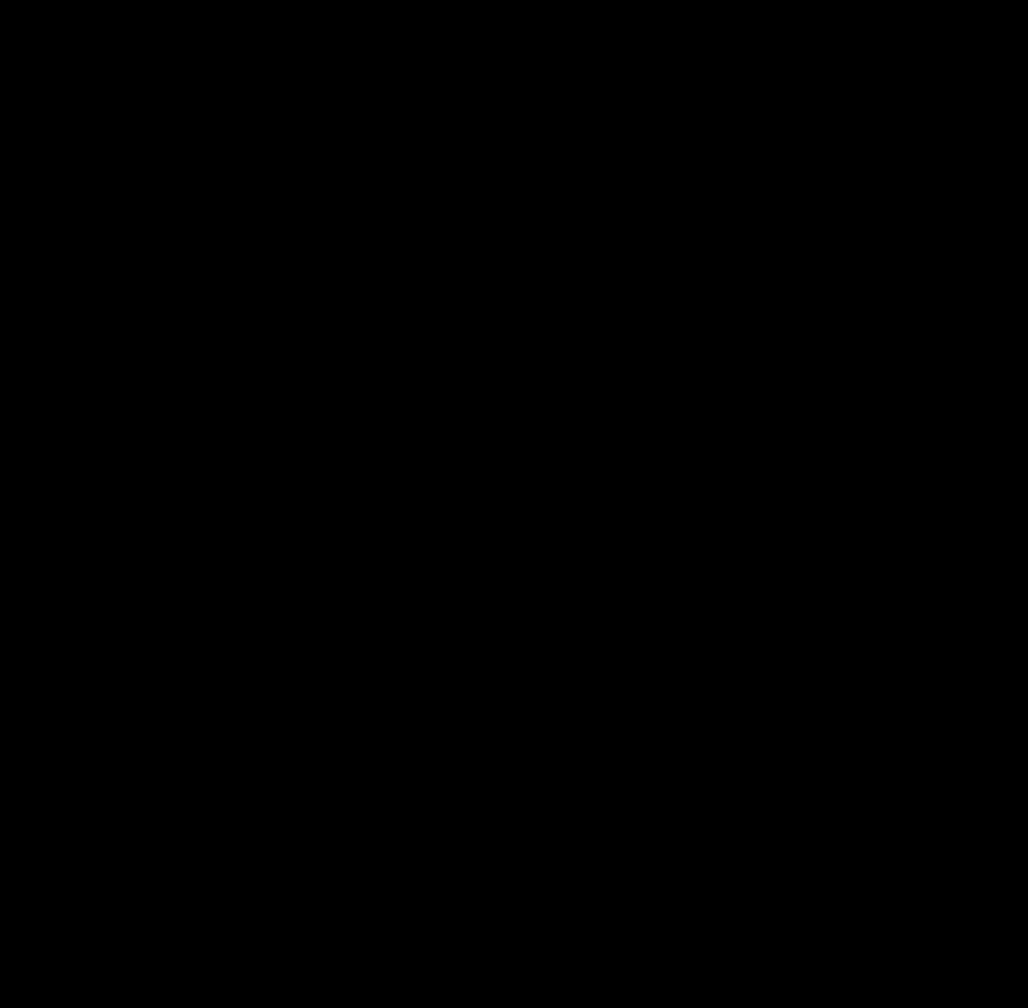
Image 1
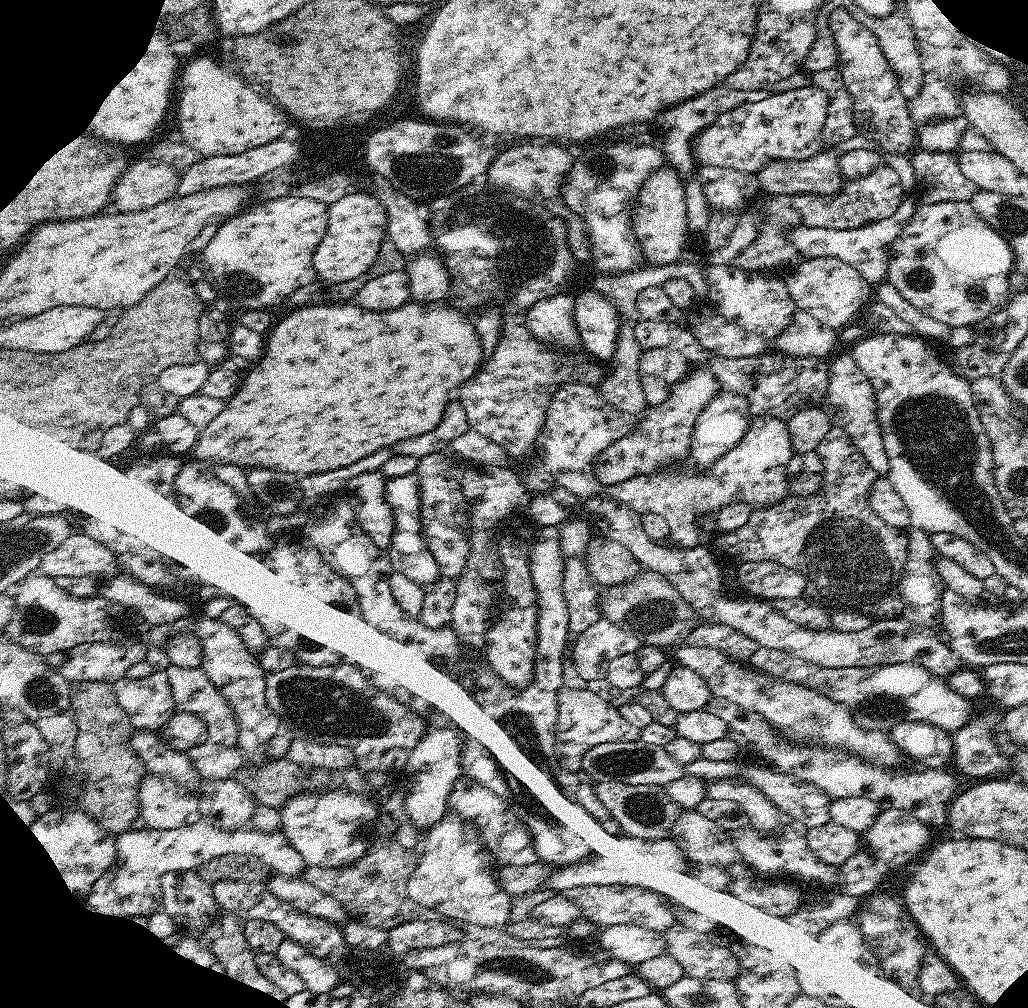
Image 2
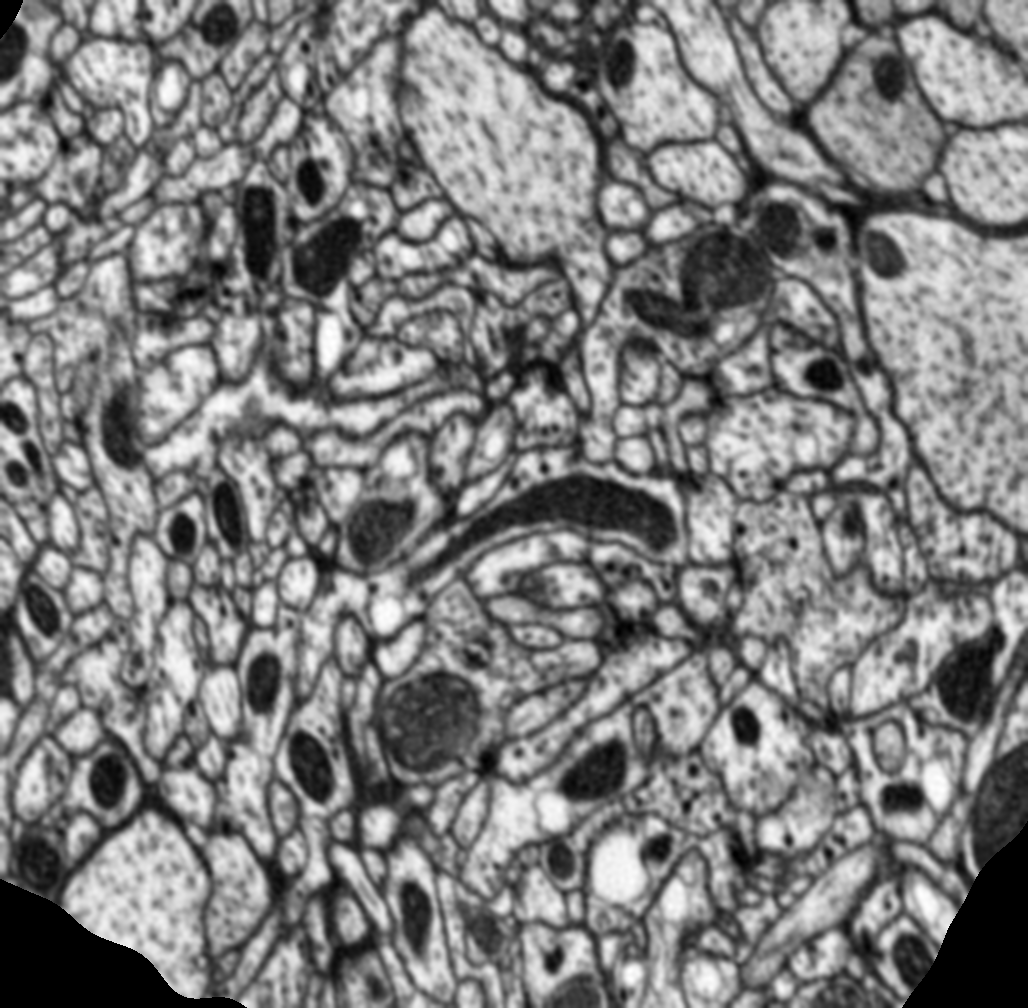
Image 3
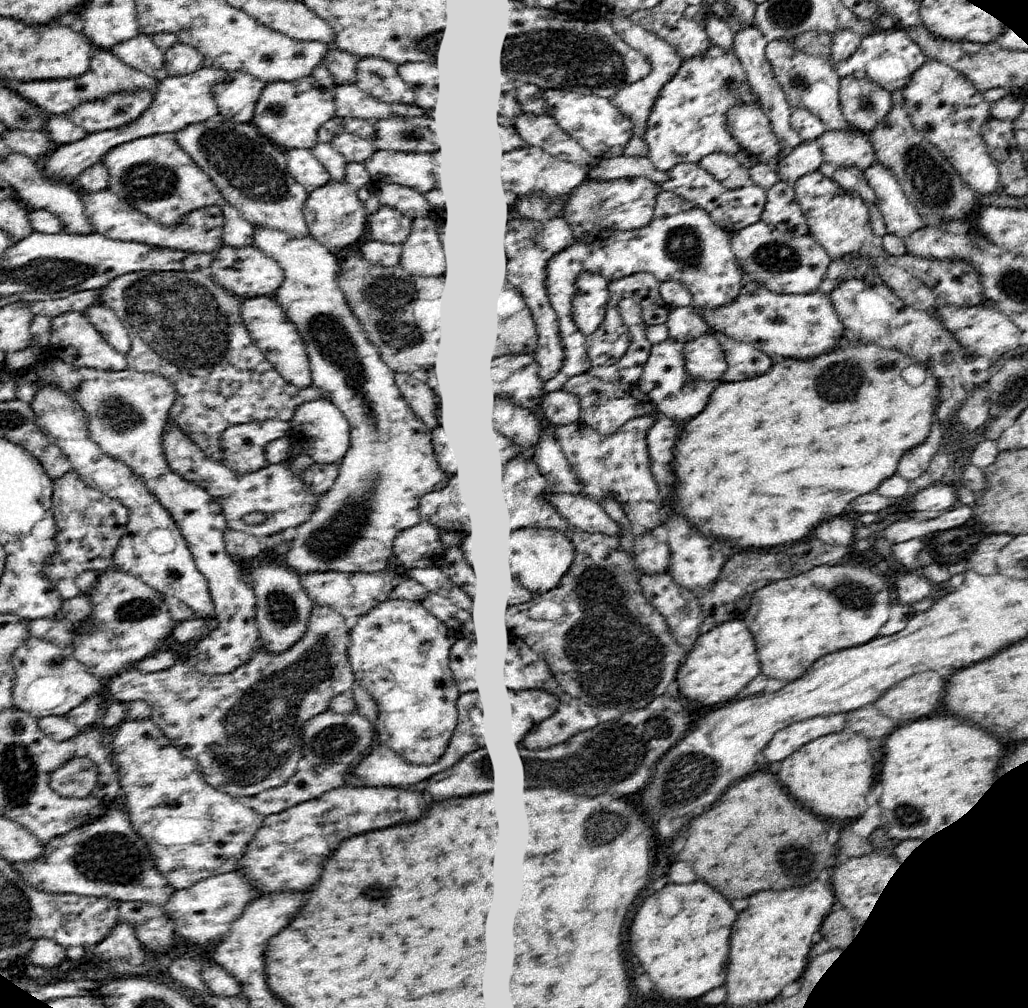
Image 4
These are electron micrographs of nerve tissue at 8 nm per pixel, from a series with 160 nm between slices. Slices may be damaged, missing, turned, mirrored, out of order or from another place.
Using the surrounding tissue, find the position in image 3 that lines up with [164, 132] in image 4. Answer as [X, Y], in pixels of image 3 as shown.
[265, 751]

